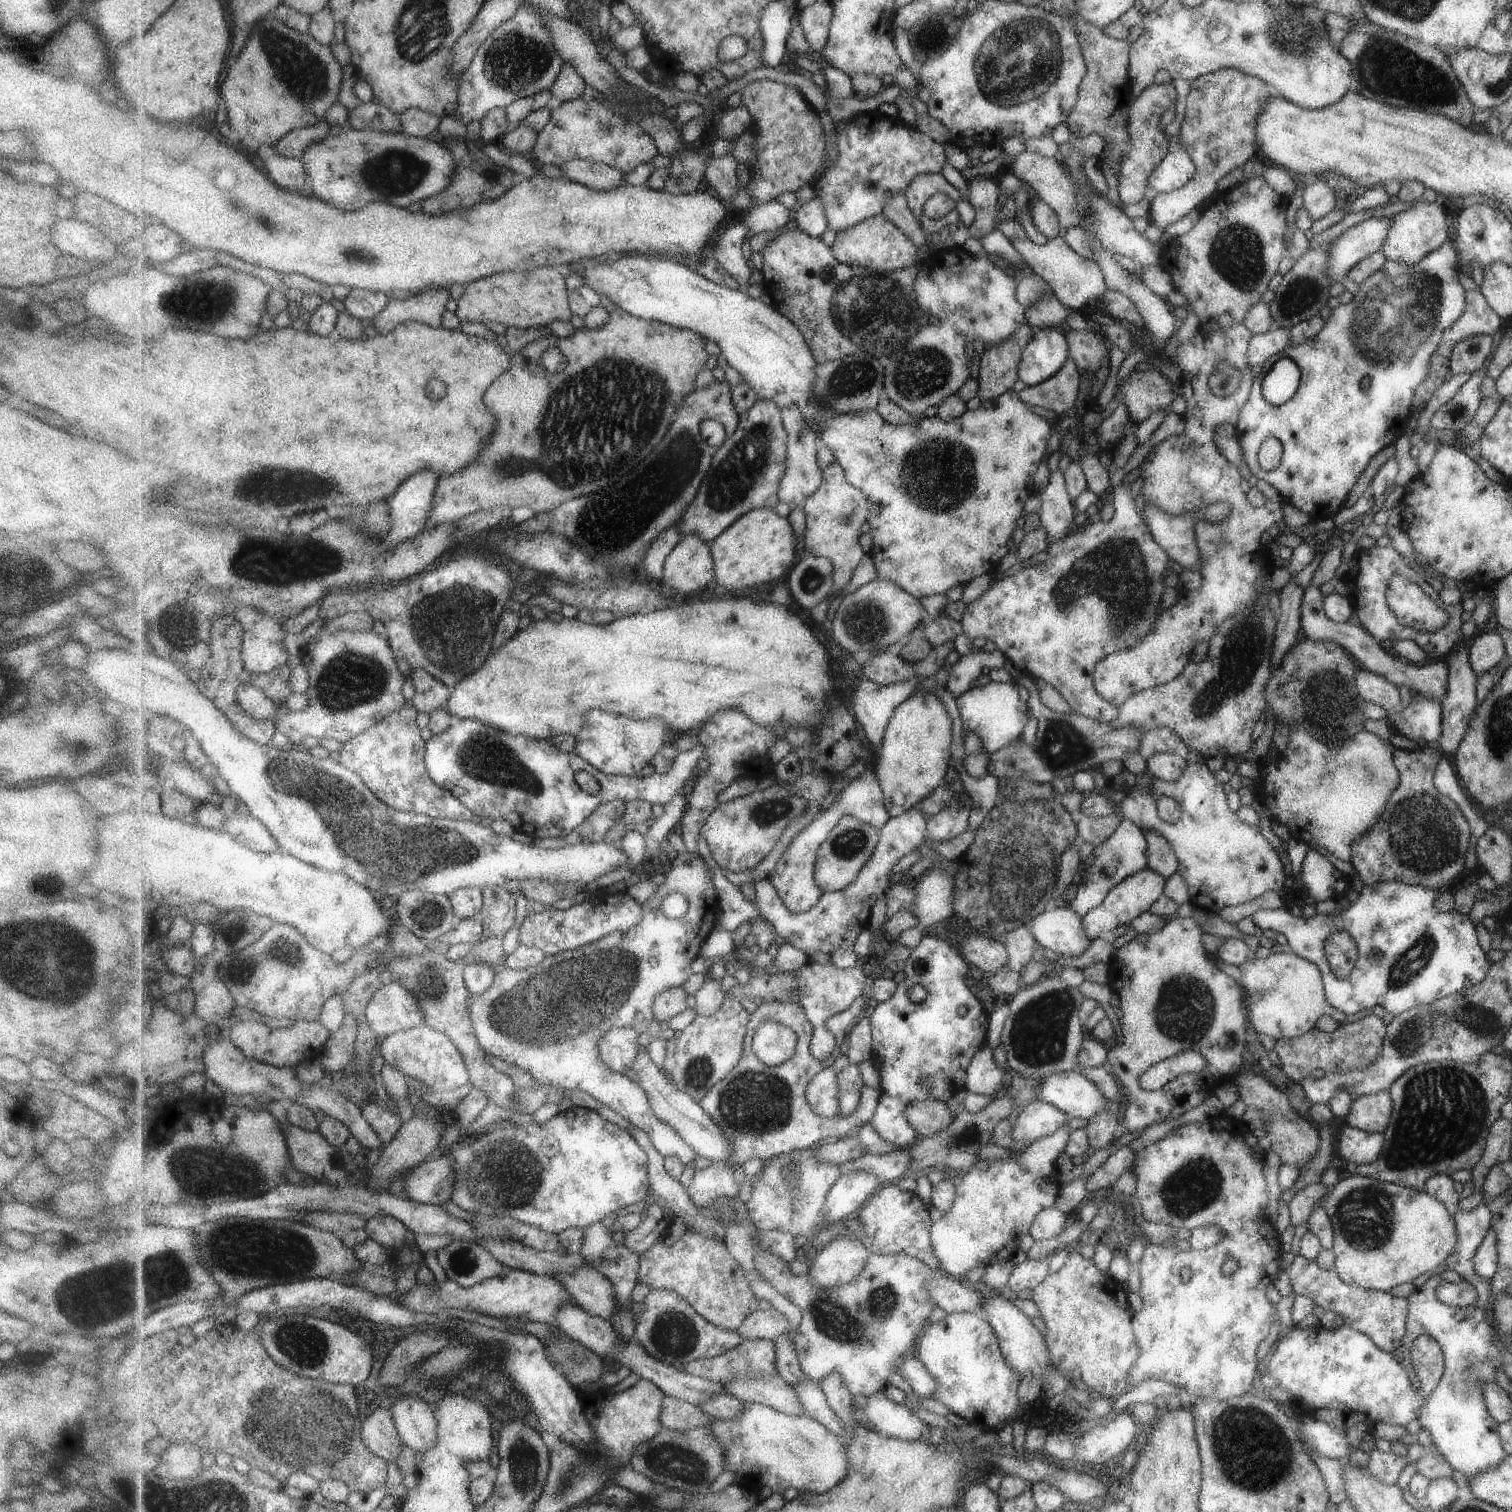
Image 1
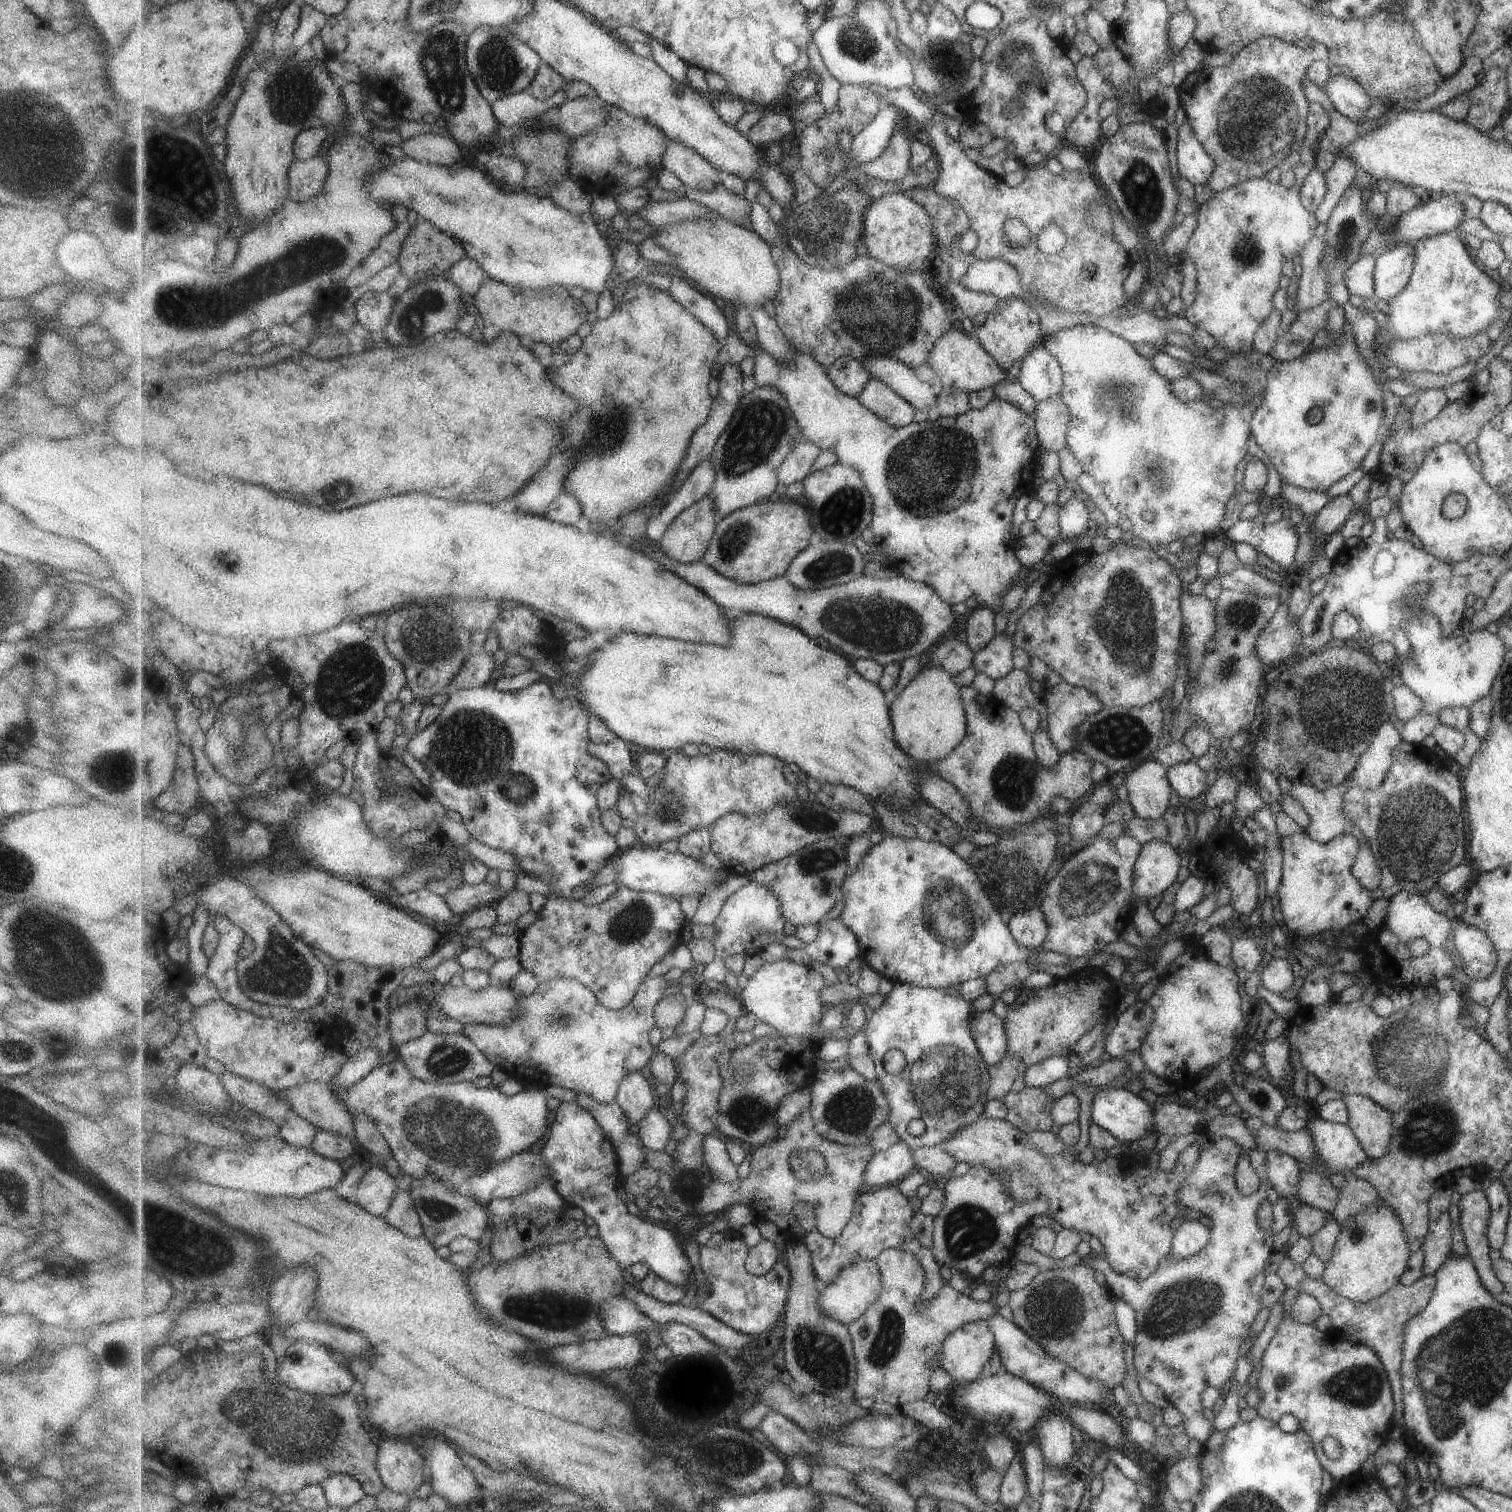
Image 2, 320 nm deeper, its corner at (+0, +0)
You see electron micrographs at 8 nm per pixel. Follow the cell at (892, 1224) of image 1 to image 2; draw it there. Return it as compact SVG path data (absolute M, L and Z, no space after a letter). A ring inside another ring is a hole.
M897 1184L887 1185L876 1189L864 1189L857 1197L852 1219L845 1230L834 1239L825 1236L820 1231L816 1221L816 1208L806 1202L796 1203L793 1213L804 1229L801 1240L808 1246L812 1256L812 1263L816 1276L826 1285L833 1282L842 1269L857 1259L876 1259L884 1250L894 1248L914 1254L922 1265L927 1276L924 1288L924 1302L929 1303L938 1292L947 1284L941 1276L941 1264L936 1259L933 1249L925 1248L919 1244L911 1230L911 1220L915 1216L909 1197L906 1197Z

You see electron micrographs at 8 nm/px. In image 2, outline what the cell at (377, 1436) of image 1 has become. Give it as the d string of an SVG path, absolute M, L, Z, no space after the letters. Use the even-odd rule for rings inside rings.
M391 1437L379 1445L377 1466L385 1487L413 1496L424 1483L427 1460L411 1442Z

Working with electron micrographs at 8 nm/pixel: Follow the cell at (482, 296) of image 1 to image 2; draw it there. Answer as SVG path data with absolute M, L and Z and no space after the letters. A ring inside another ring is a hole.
M487 278L473 298L484 324L482 340L487 343L492 343L502 332L510 332L557 346L585 324L589 312L582 301L571 296L570 289L555 285L544 289L530 289Z

